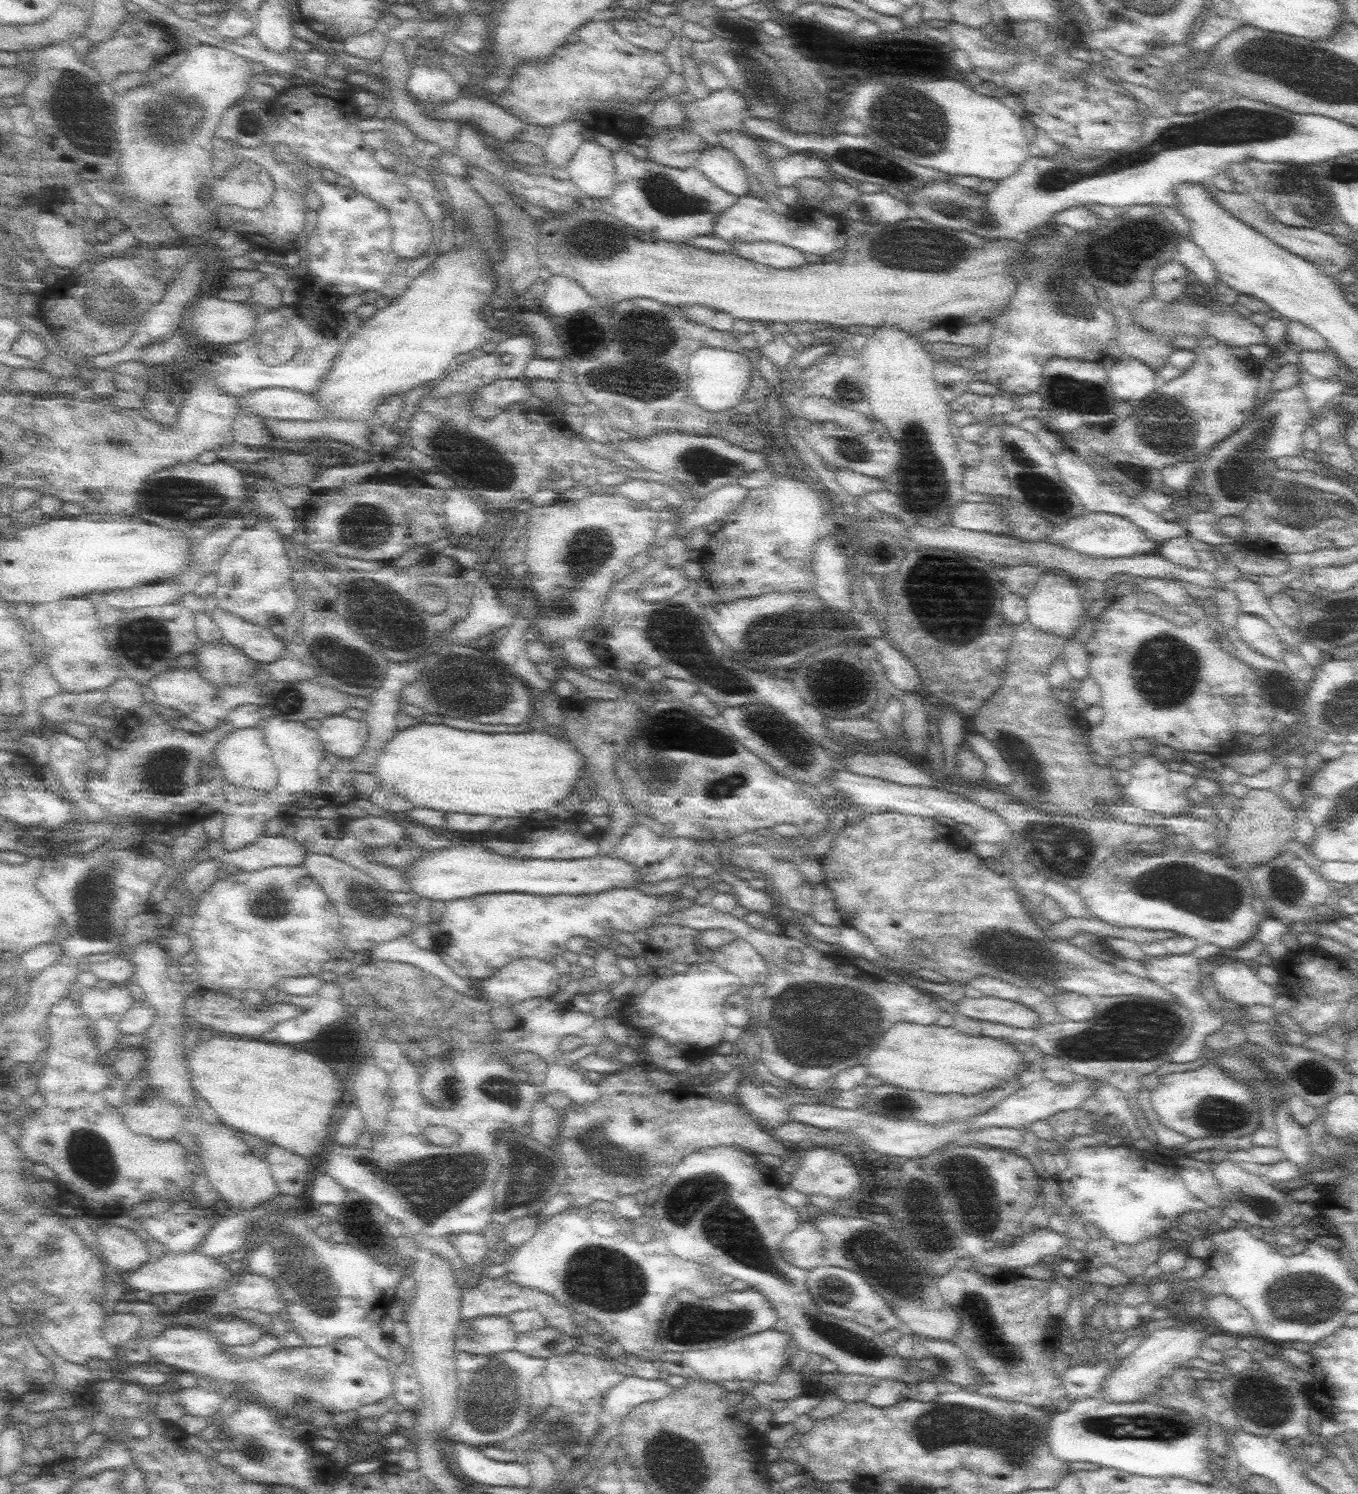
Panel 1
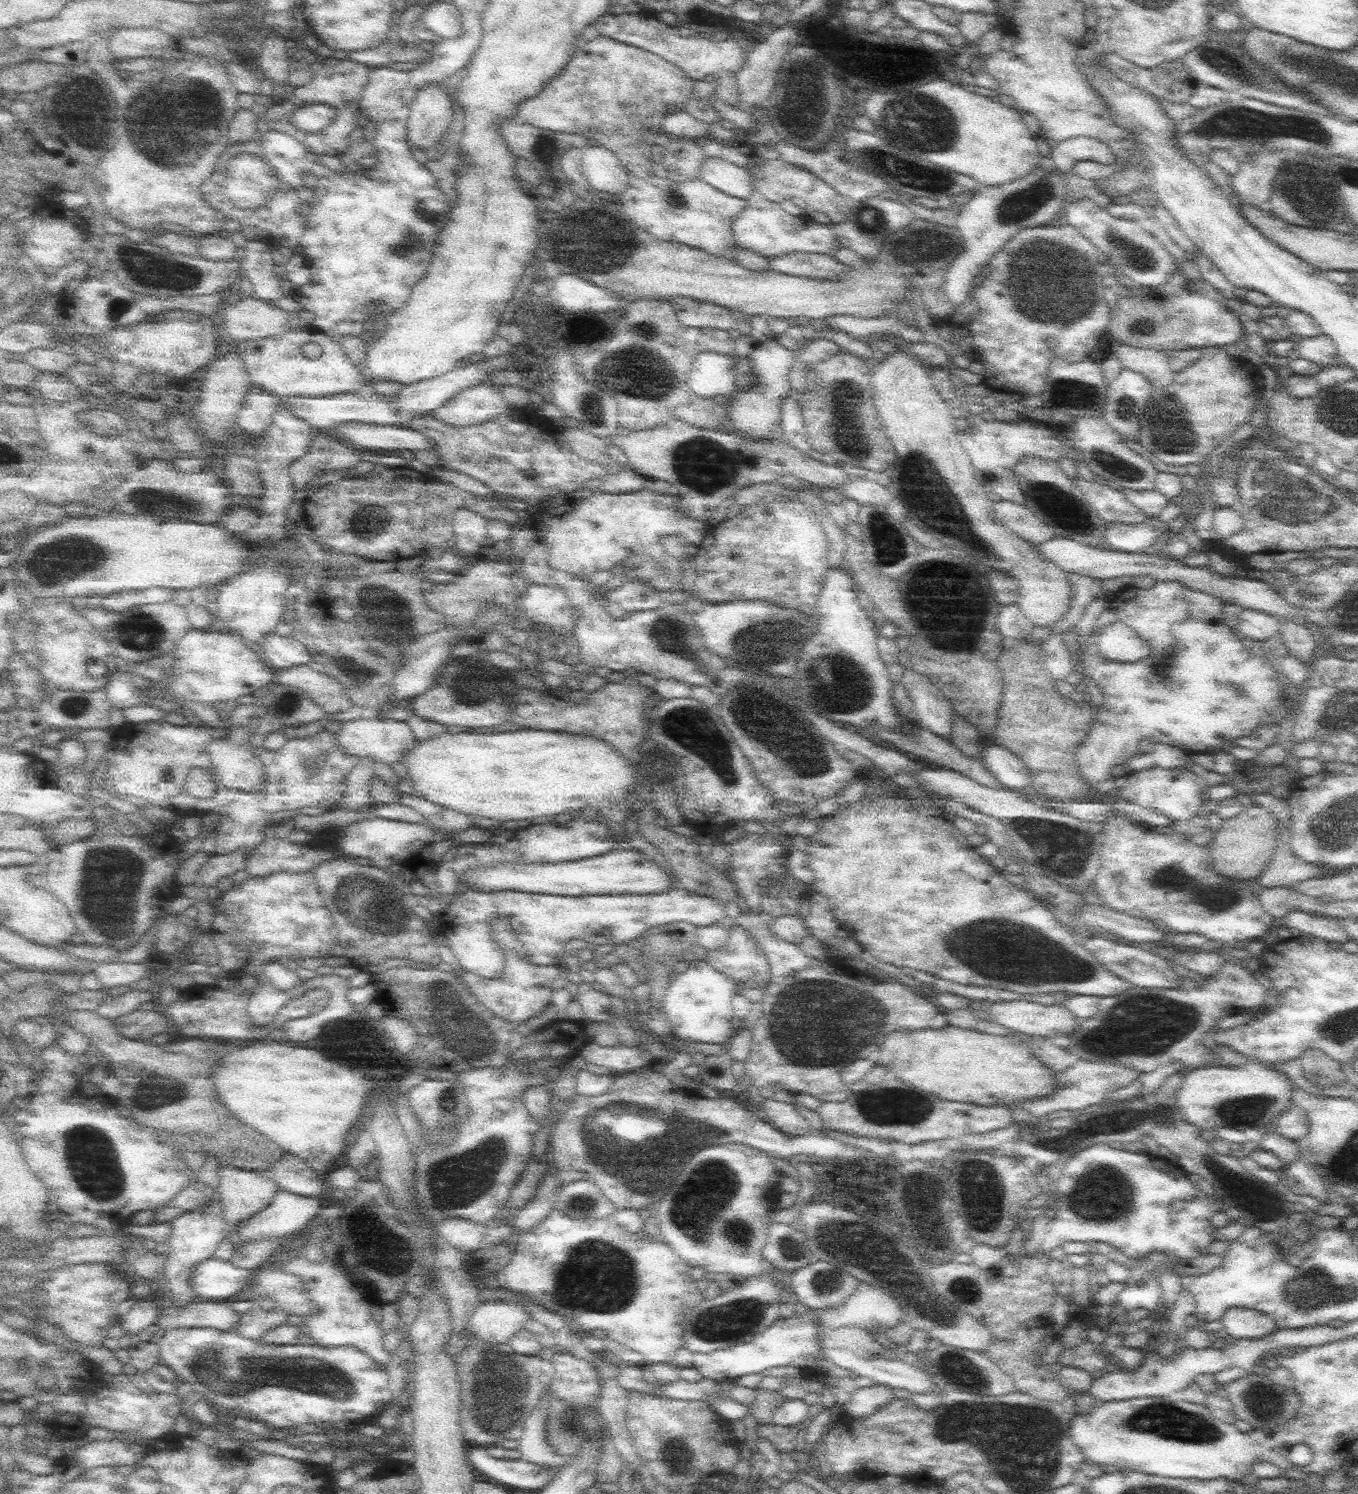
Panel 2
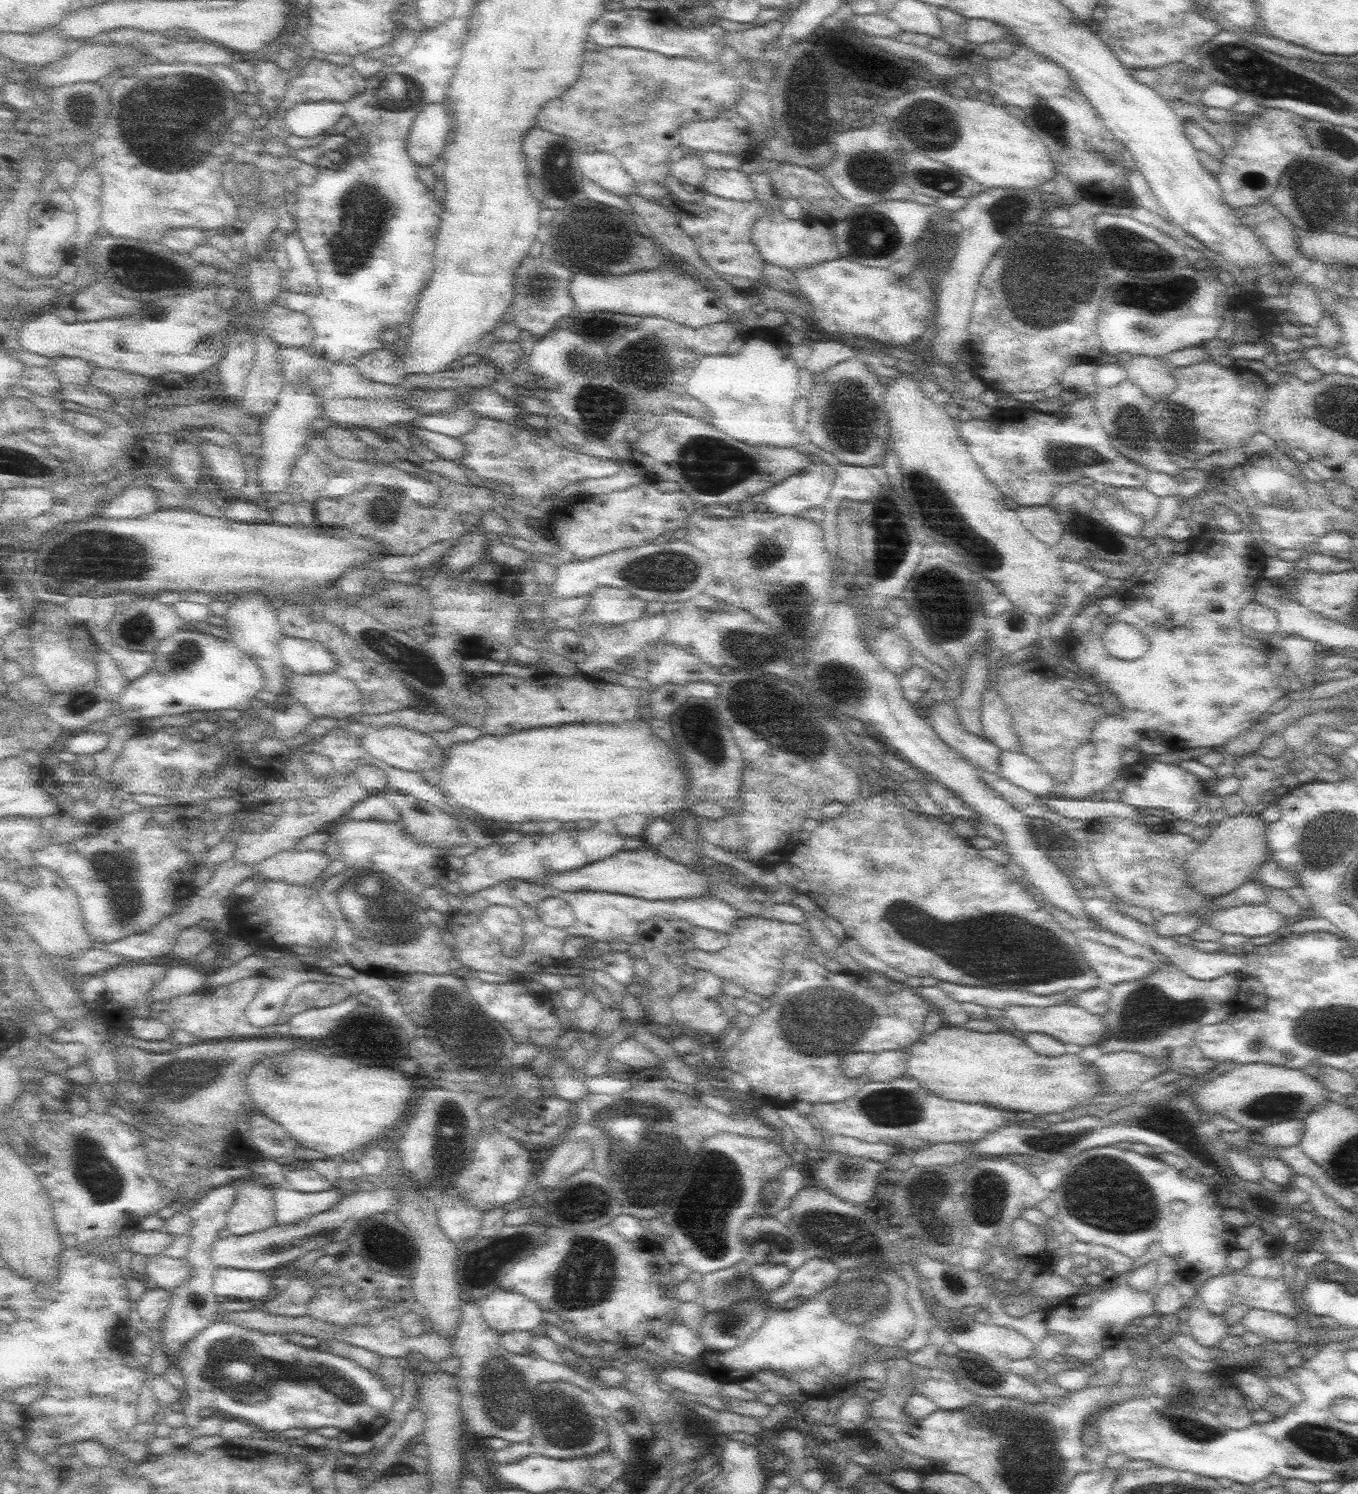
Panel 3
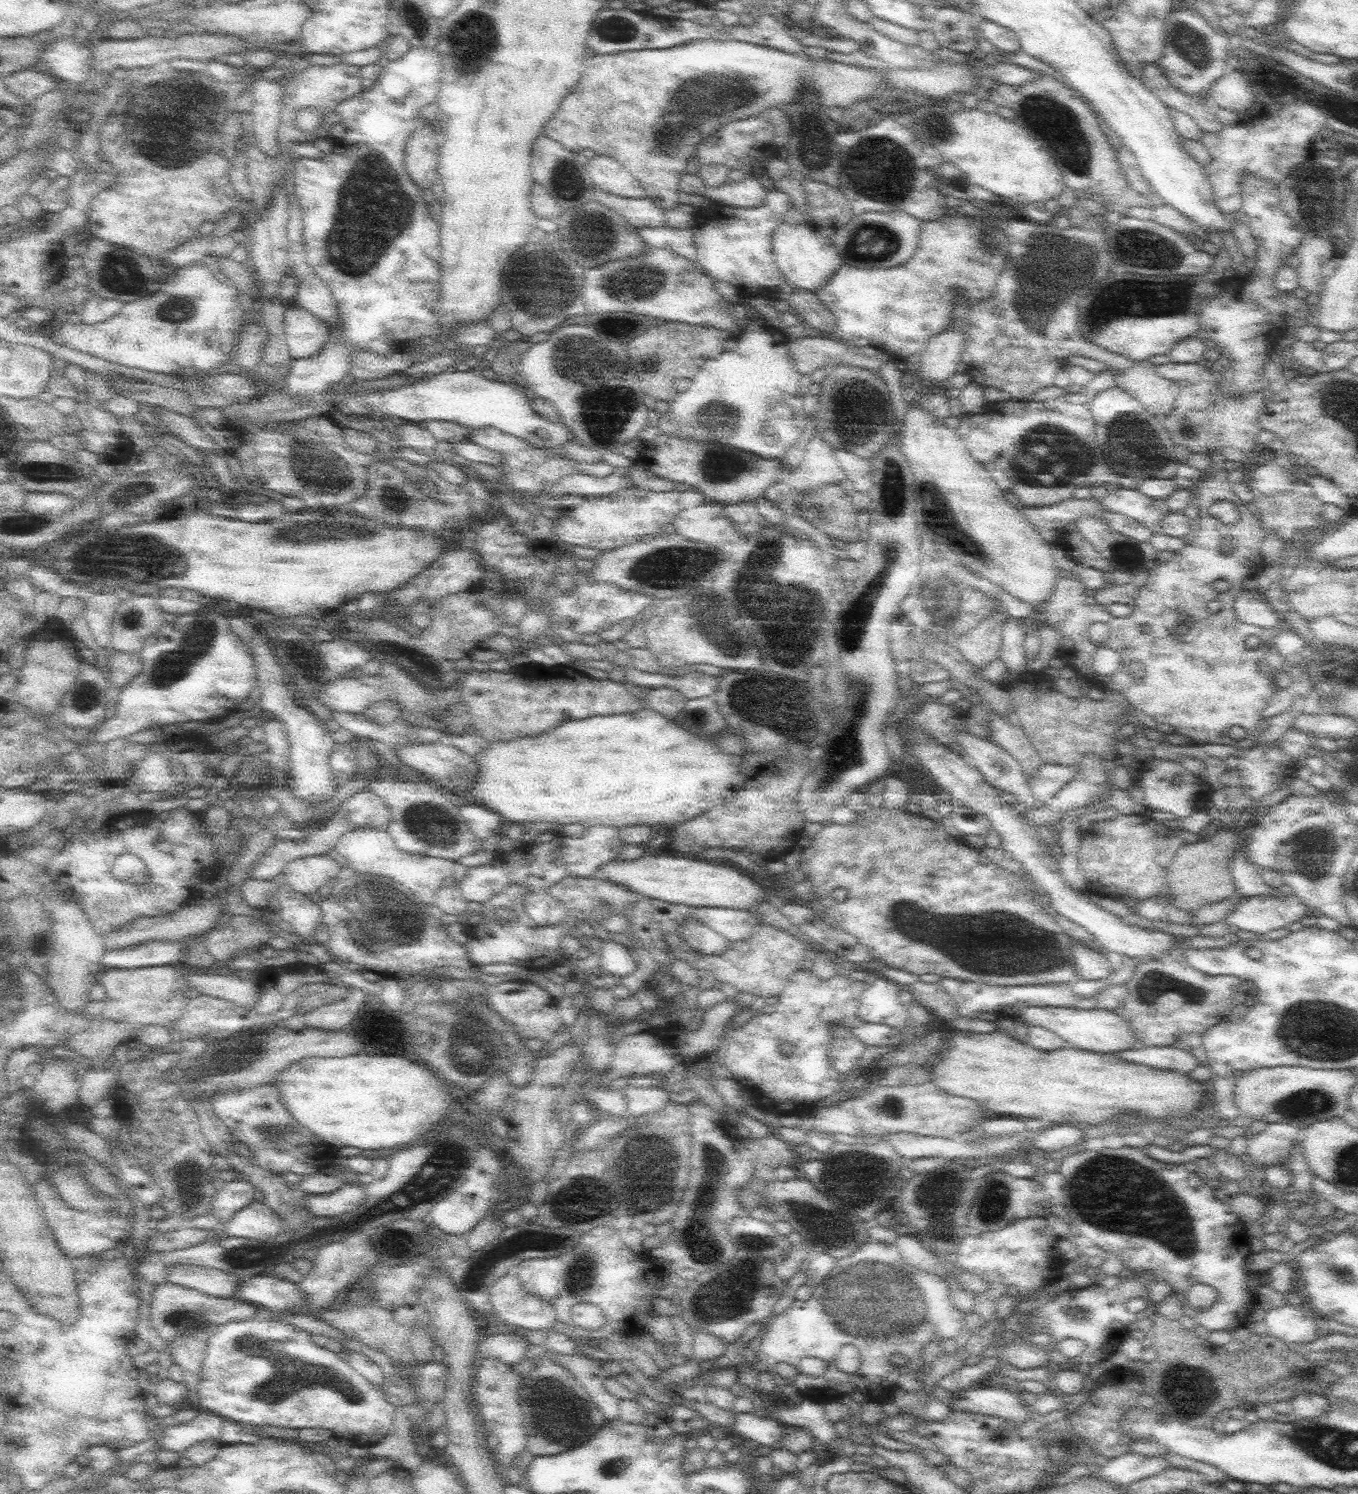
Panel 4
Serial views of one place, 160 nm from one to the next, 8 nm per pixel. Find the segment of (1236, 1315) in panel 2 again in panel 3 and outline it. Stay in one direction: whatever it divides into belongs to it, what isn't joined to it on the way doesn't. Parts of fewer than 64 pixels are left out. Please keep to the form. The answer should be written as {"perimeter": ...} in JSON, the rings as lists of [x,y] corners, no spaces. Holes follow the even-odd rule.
{"perimeter":[[[1252,1308],[1241,1320],[1250,1332],[1259,1334],[1263,1339],[1270,1339],[1279,1344],[1294,1344],[1298,1336],[1296,1320],[1284,1314],[1276,1314],[1270,1310]]]}

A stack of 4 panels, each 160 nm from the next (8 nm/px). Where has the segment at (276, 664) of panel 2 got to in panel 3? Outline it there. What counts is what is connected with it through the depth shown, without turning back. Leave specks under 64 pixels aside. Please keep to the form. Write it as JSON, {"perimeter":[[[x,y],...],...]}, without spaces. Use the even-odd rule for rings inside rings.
{"perimeter":[[[285,636],[279,647],[285,666],[296,674],[326,674],[337,668],[336,655],[317,640]]]}

